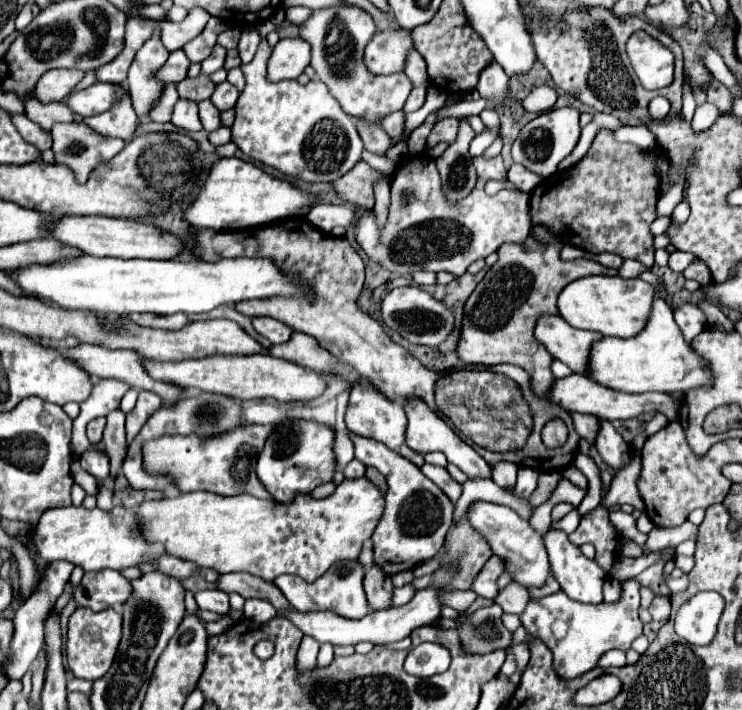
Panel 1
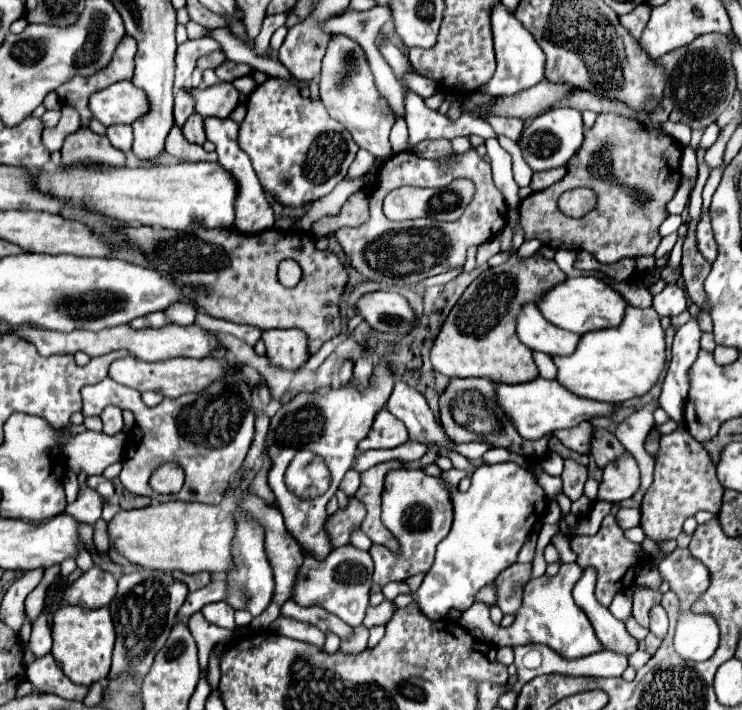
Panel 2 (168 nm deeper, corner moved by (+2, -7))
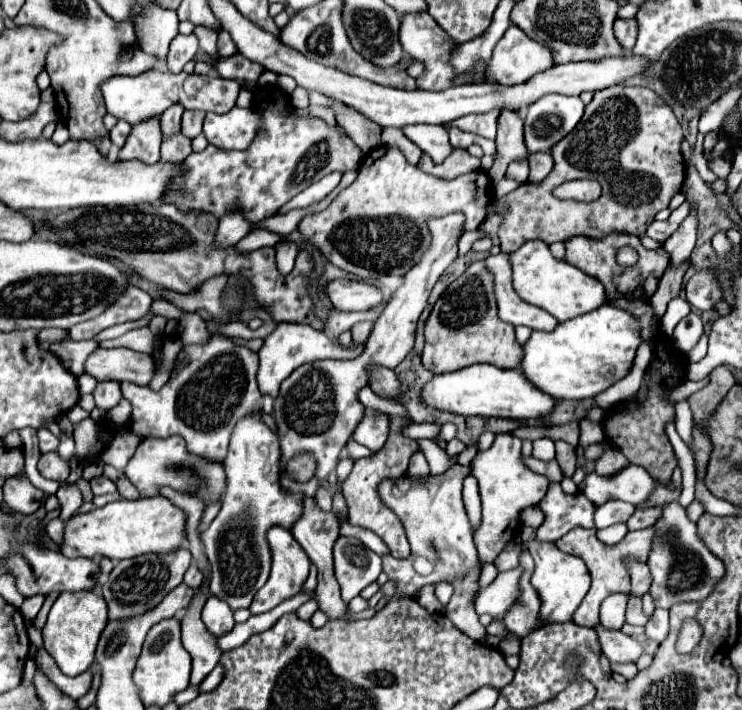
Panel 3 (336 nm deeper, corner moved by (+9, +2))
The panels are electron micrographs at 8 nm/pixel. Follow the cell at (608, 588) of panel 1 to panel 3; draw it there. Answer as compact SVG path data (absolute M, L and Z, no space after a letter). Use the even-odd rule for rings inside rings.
M623 593L609 595L601 603L601 625L605 629L621 629L625 623L625 607L627 607L627 595Z

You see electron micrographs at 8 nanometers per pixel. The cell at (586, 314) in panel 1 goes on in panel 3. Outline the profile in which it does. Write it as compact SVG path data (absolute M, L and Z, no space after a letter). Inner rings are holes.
M527 241L517 251L509 253L509 261L513 267L513 287L517 295L531 305L549 311L559 323L577 315L585 315L601 307L607 299L605 289L597 279L585 275L581 269L569 265L563 259L555 259L549 247L541 241Z

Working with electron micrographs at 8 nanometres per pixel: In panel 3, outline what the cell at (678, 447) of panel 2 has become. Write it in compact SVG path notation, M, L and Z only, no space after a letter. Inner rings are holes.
M653 507L653 509L635 509L635 513L629 517L627 527L629 531L633 529L645 529L655 525L655 521L661 517L661 507Z

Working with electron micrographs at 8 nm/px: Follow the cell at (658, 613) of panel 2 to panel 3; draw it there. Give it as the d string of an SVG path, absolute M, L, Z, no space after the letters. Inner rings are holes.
M655 609L653 617L645 625L645 635L655 643L665 641L665 637L669 635L669 611Z

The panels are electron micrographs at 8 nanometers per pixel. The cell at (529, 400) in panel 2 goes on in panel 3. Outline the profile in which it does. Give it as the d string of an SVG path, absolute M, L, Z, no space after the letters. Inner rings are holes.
M471 365L461 371L433 375L421 389L421 399L427 407L447 411L463 417L511 417L511 419L537 419L553 411L555 401L551 395L537 391L519 369L499 369L495 365Z

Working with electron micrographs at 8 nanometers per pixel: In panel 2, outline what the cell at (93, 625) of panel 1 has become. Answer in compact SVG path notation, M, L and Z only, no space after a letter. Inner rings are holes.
M64 606L54 614L52 620L52 656L62 672L74 682L82 686L92 686L108 676L112 648L114 648L114 624L108 608L84 610L80 606Z

